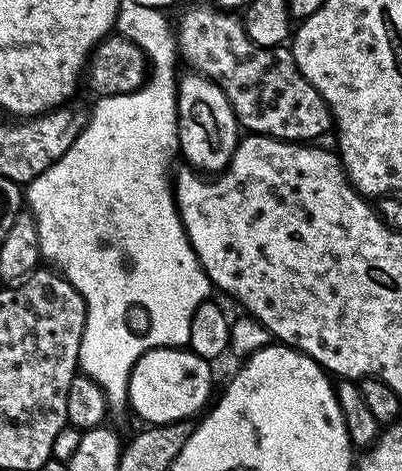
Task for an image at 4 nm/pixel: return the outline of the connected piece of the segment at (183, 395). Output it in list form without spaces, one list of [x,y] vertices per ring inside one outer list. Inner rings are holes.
[[[158,346],[145,352],[145,356],[137,360],[129,380],[127,400],[130,409],[135,409],[144,418],[144,423],[153,426],[194,419],[212,401],[211,369],[212,363],[189,348]]]

